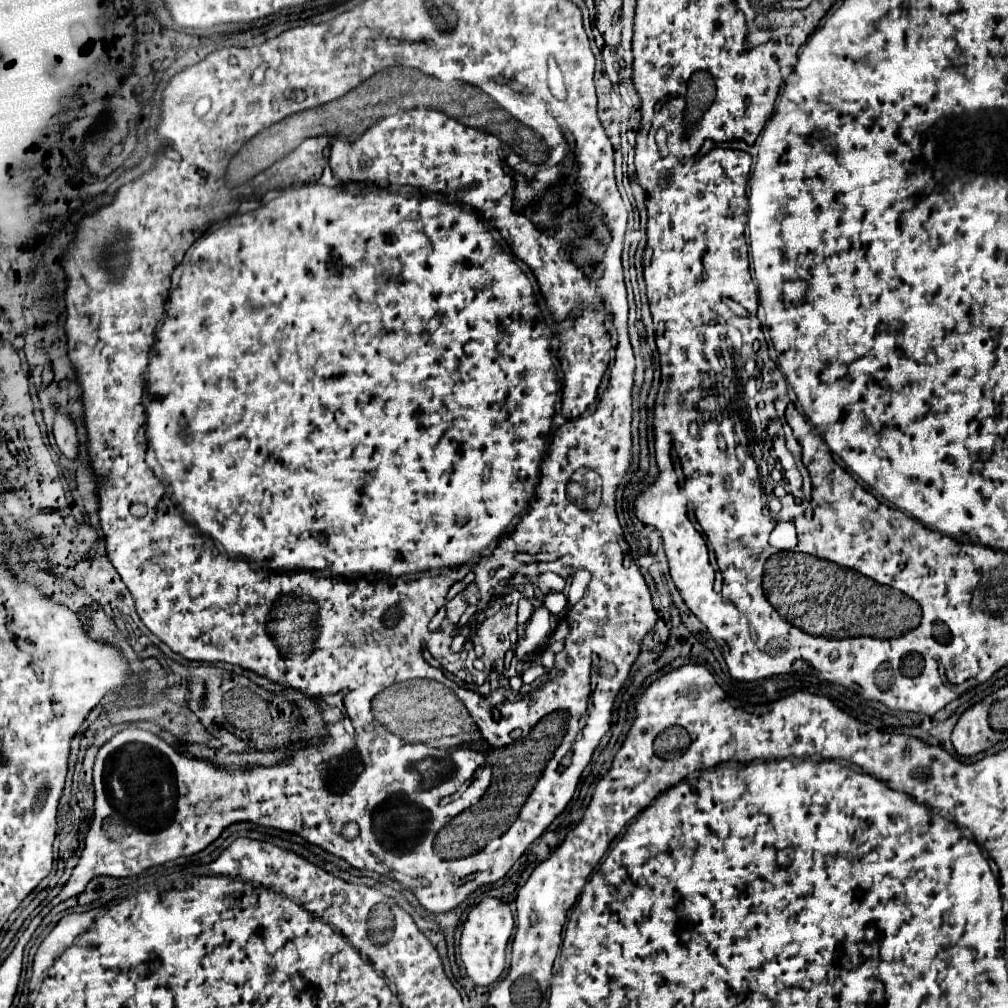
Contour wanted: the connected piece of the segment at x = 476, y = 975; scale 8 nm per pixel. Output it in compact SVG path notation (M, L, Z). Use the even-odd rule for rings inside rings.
M484 897L466 917L463 923L462 935L460 937L460 959L466 967L468 977L476 985L490 985L494 983L500 973L504 971L504 953L506 946L514 929L514 917L502 899L496 897Z

